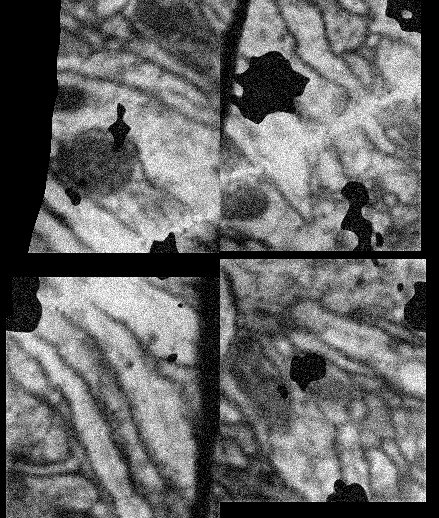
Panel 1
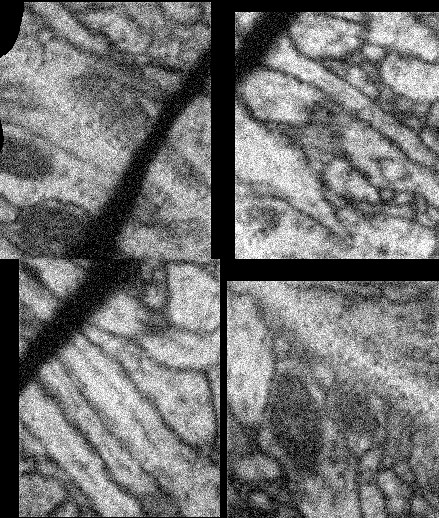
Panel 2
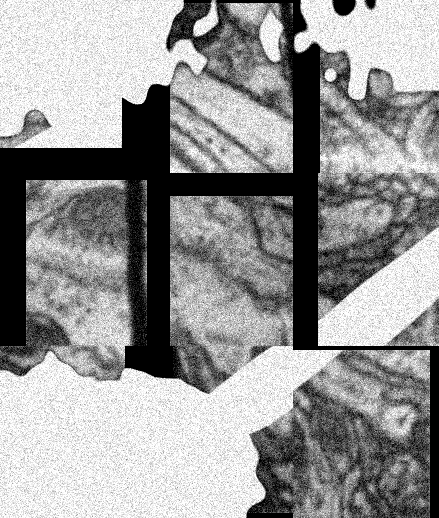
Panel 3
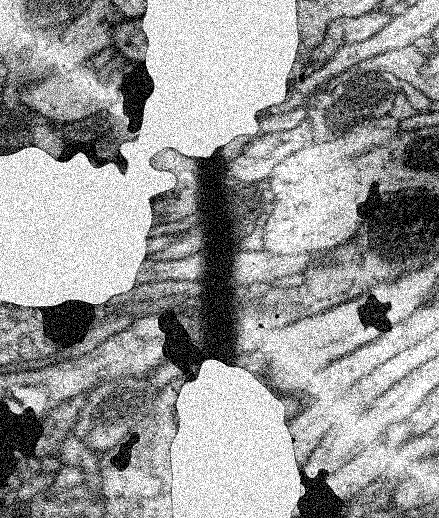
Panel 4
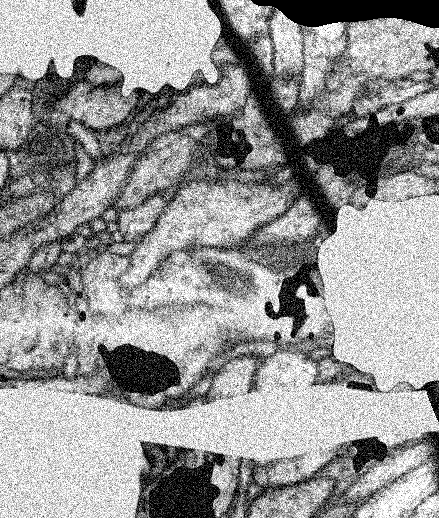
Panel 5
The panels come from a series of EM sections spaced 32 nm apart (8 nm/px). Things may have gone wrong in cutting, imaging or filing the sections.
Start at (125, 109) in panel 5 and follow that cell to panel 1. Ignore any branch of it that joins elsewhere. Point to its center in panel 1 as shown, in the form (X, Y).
(407, 71)

